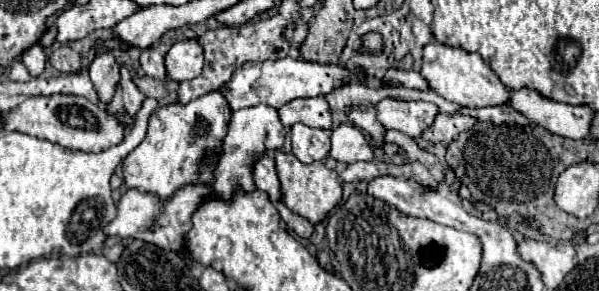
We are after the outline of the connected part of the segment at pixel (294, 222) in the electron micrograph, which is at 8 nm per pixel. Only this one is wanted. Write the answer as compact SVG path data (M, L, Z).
M279 201L275 207L277 207L281 219L287 223L287 229L289 229L289 231L293 231L295 235L299 235L301 239L309 239L309 237L311 237L311 233L313 233L313 225L311 225L307 219L303 219L303 217L291 213L281 201Z

